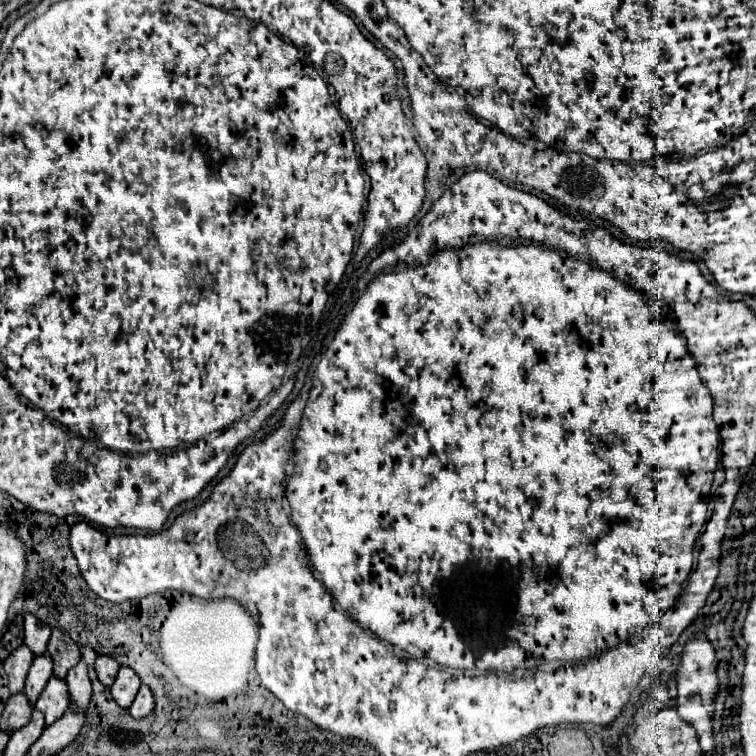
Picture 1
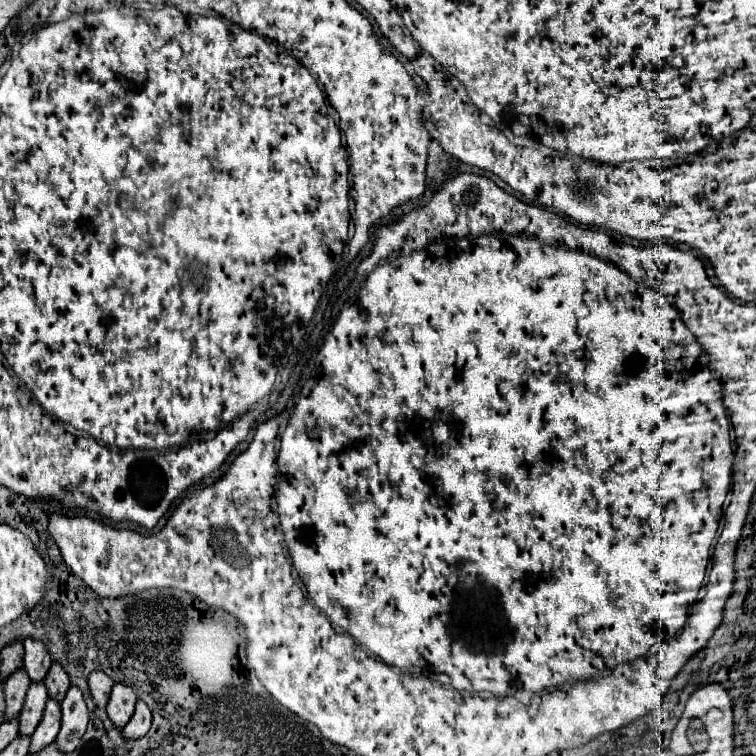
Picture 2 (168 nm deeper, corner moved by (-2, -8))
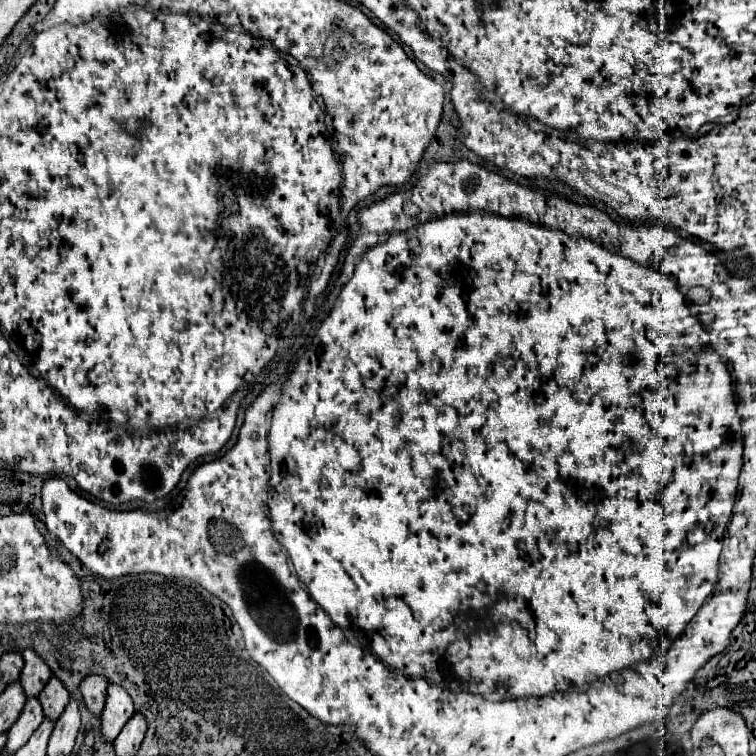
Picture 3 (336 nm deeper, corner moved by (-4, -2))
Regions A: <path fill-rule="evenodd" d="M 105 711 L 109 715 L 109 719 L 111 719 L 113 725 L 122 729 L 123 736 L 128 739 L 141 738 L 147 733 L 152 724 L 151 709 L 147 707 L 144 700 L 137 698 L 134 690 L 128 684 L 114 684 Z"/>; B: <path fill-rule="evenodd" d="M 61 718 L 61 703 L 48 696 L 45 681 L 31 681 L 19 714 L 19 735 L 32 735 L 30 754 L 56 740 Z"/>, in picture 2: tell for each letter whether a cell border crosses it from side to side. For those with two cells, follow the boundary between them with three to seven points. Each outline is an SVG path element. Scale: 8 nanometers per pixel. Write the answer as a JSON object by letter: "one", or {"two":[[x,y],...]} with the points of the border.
{"A":{"two":[[138,699],[135,702],[128,722],[121,728]]},"B":{"two":[[49,697],[45,702],[42,716],[32,735]]}}

